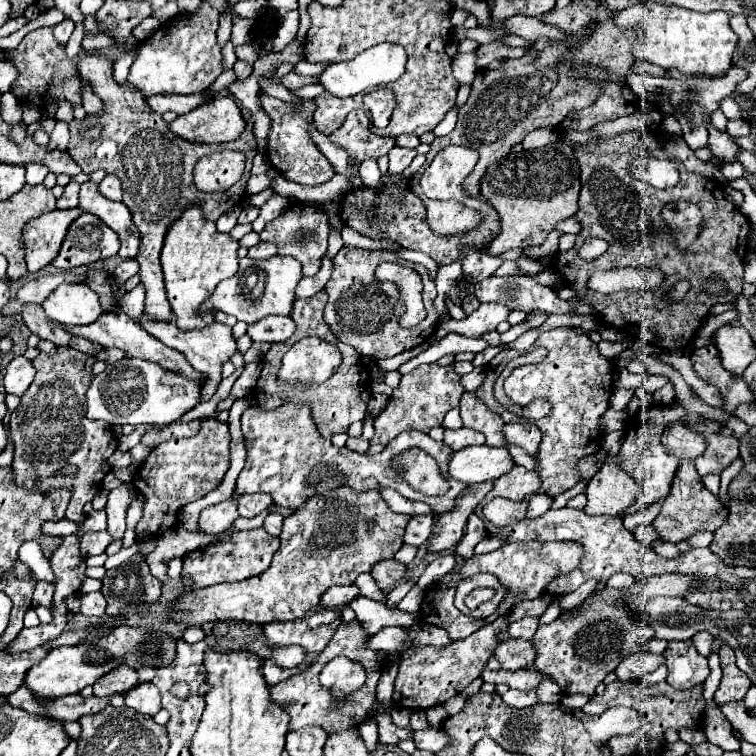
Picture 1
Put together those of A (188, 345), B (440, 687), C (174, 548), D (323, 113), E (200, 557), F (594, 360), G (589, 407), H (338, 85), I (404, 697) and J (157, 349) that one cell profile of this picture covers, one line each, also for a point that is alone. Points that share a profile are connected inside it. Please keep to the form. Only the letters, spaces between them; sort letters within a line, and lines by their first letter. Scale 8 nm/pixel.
A
B I
C
D
E
F G
H
J

